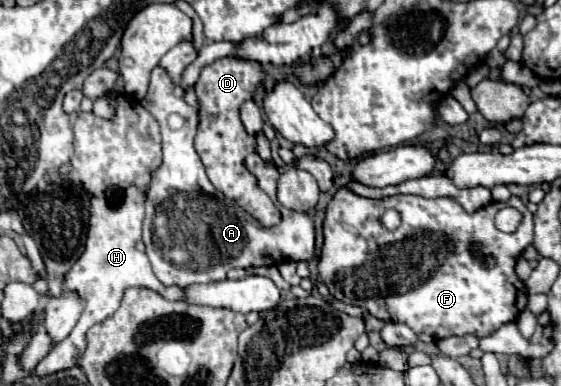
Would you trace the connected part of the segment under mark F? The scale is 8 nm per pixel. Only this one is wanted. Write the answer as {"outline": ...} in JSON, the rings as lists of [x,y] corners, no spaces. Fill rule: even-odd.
{"outline":[[[341,187],[327,205],[323,221],[323,247],[317,263],[319,279],[327,285],[329,293],[347,303],[357,305],[383,321],[399,321],[409,325],[415,333],[427,333],[431,337],[449,337],[475,333],[485,337],[499,329],[505,323],[517,319],[525,309],[527,289],[521,279],[515,275],[515,259],[521,251],[533,243],[533,213],[521,203],[519,197],[511,197],[509,203],[495,203],[477,209],[469,215],[457,201],[451,197],[425,199],[417,195],[395,195],[387,199],[365,199],[359,197],[347,187]],[[501,207],[515,207],[523,213],[523,221],[515,233],[503,233],[495,227],[493,217]],[[385,209],[397,209],[401,213],[401,225],[395,231],[389,231],[381,225],[381,215]],[[479,241],[487,255],[497,259],[493,269],[483,269],[479,261],[471,255],[469,245]]]}

